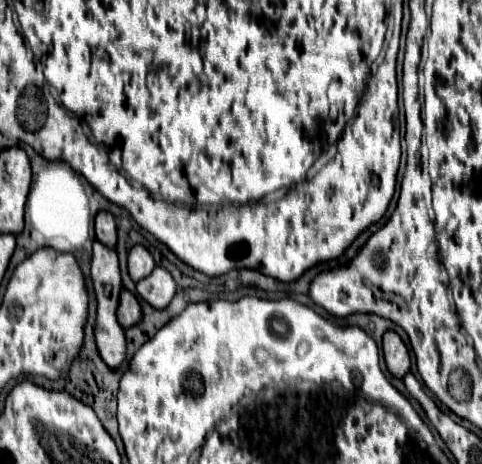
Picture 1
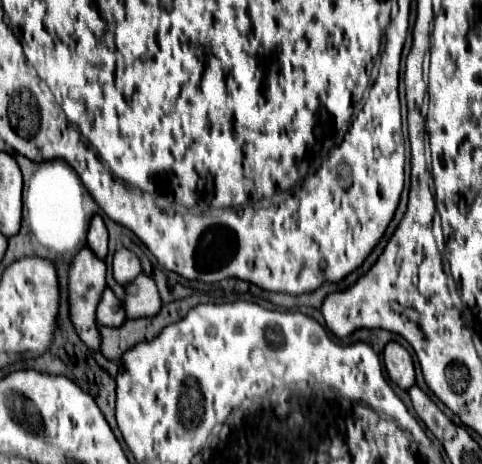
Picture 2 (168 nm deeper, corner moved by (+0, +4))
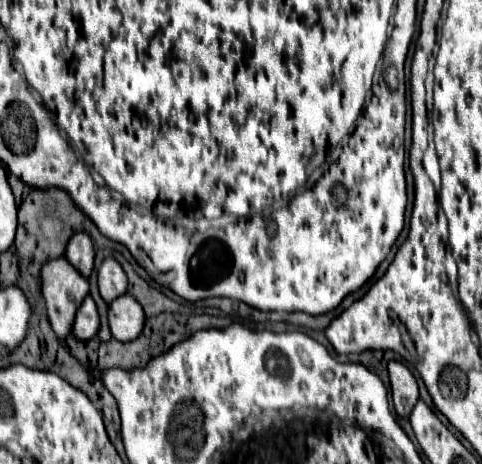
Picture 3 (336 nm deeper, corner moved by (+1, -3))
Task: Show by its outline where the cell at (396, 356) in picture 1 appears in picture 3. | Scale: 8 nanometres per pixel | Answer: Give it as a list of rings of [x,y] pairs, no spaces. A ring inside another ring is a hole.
[[[389,362],[389,378],[391,378],[391,392],[393,392],[393,404],[395,412],[401,418],[409,418],[415,402],[419,400],[419,388],[413,374],[401,364],[401,362]],[[401,400],[407,400],[403,406]]]

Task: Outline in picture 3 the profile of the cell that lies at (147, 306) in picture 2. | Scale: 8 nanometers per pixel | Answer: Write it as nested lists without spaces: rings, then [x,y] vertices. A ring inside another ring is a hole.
[[[123,294],[109,304],[109,328],[115,340],[119,342],[135,340],[143,330],[143,322],[145,322],[143,308],[133,296]]]

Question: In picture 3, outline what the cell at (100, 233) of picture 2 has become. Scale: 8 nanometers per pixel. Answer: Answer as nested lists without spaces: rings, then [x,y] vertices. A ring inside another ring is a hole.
[[[75,232],[71,236],[71,240],[67,242],[67,248],[65,248],[65,258],[69,260],[69,264],[81,274],[81,276],[89,276],[91,270],[93,270],[93,258],[95,258],[95,252],[93,252],[93,242],[89,238],[89,234],[85,232]]]

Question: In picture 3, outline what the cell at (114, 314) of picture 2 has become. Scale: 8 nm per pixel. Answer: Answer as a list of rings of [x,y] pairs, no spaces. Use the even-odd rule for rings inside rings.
[[[87,296],[87,300],[83,300],[83,304],[79,306],[79,312],[75,314],[75,324],[71,328],[71,334],[77,340],[91,340],[97,336],[97,330],[99,330],[99,314],[93,304],[93,298]]]

